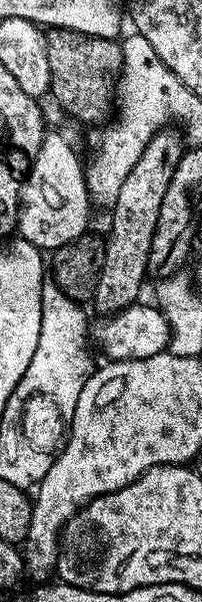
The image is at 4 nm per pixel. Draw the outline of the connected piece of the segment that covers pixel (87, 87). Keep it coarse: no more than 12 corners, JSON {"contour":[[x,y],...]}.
{"contour":[[47,30],[51,96],[80,121],[107,122],[121,42]]}

